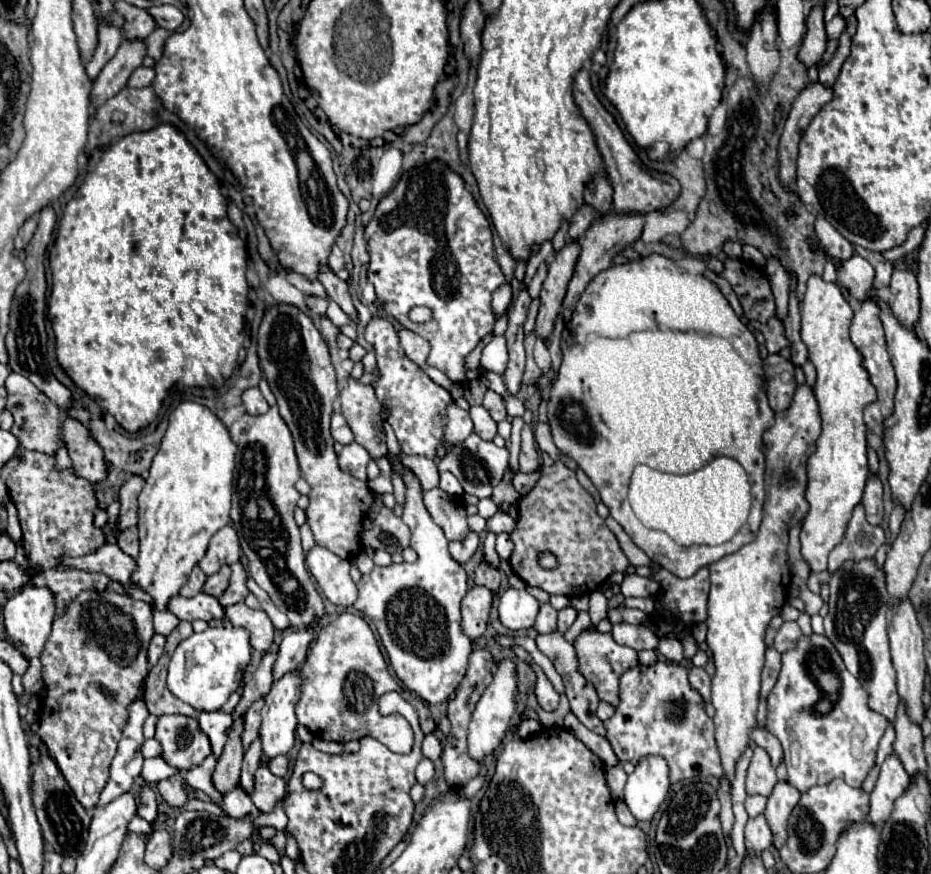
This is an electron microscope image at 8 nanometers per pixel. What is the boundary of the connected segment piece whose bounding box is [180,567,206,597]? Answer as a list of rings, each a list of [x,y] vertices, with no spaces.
[[[194,567],[194,571],[192,571],[192,575],[190,575],[188,583],[182,587],[180,595],[182,595],[182,597],[194,597],[196,593],[200,593],[200,591],[202,591],[204,581],[206,581],[206,575],[200,571],[200,567]]]

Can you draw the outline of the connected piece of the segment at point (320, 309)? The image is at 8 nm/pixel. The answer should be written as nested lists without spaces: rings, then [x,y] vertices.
[[[304,295],[304,299],[312,307],[312,313],[326,313],[328,299],[322,299],[322,297],[316,297],[316,295]]]

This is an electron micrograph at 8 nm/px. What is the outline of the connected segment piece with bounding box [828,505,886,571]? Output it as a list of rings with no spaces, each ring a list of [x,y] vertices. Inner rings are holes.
[[[862,505],[854,509],[854,515],[846,527],[844,539],[832,549],[828,557],[828,571],[840,569],[846,561],[862,561],[870,559],[876,549],[886,541],[882,527],[870,525],[864,517]]]

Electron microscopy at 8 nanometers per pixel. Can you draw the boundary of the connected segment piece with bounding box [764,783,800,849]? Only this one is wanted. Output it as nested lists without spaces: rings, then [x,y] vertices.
[[[776,783],[772,795],[768,797],[768,807],[764,811],[764,817],[772,831],[772,845],[776,849],[780,849],[788,839],[788,831],[786,831],[788,817],[796,807],[798,799],[800,799],[800,793],[788,783]]]

